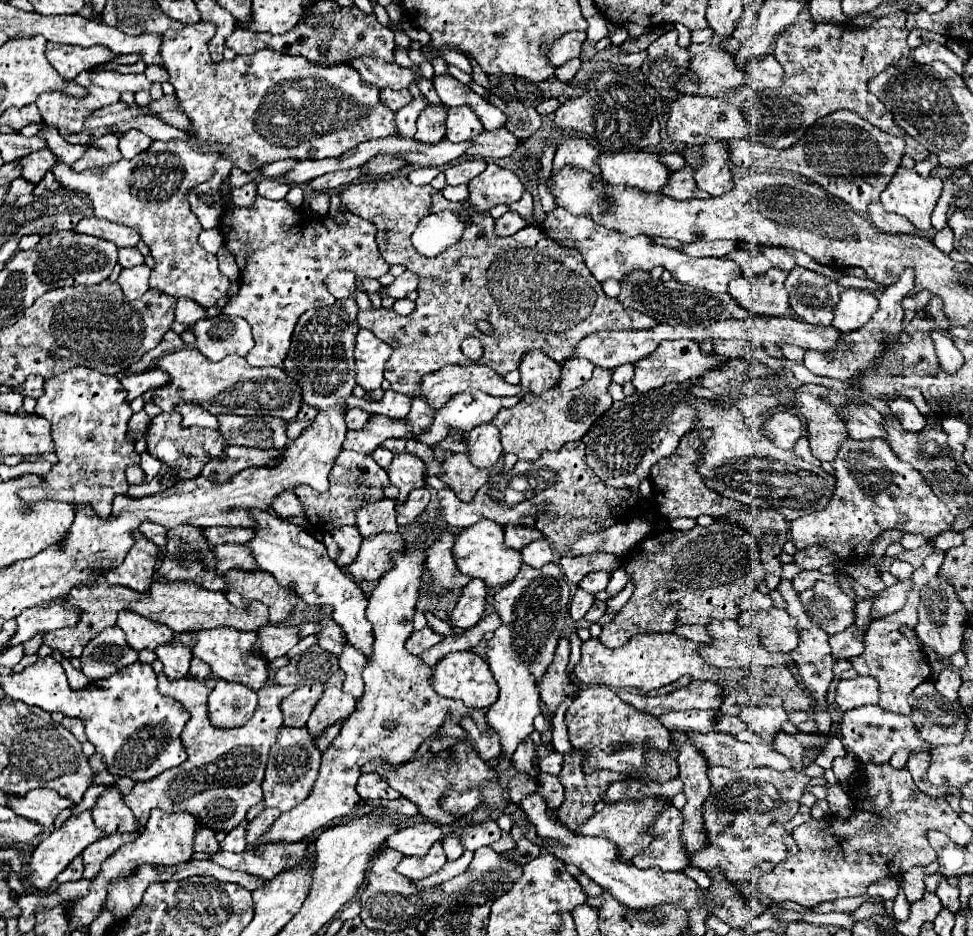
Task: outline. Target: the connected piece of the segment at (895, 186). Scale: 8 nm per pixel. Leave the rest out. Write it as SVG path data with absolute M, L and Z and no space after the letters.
M898 167L890 183L880 195L884 209L906 217L916 229L930 231L930 215L942 191L942 179L936 175L922 177L916 169Z

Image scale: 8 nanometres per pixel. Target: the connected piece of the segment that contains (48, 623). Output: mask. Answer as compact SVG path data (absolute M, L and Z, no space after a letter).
M56 601L56 605L50 607L32 607L24 609L24 613L18 615L18 629L12 635L12 639L6 643L6 647L20 645L28 641L32 635L42 633L42 631L54 631L60 627L72 627L76 625L80 617L78 609L68 609L64 601Z

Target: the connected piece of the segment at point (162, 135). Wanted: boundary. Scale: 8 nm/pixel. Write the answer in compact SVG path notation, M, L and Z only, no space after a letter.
M140 117L136 121L124 121L124 123L116 123L114 125L116 129L120 129L122 133L126 133L128 129L144 129L144 133L152 139L160 139L160 141L174 141L174 139L180 139L180 141L192 141L192 137L186 133L186 131L180 131L156 117Z

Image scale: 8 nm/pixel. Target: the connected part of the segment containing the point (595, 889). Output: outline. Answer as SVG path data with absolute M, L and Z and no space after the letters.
M580 873L578 877L576 877L578 881L580 881L580 885L584 887L584 891L590 895L590 897L598 897L598 895L602 895L604 893L604 889L600 887L600 885L596 885L588 875L584 875L584 873Z

